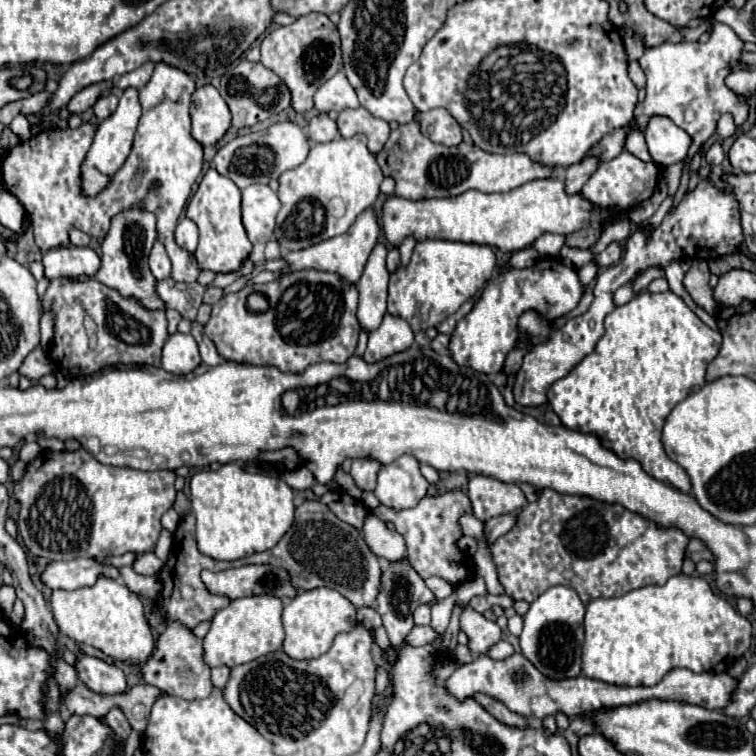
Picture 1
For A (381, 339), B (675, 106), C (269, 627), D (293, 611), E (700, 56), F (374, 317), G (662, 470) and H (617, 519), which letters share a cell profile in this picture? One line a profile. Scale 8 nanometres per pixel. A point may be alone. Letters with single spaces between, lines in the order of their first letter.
A
B E
C
D
F
G
H

